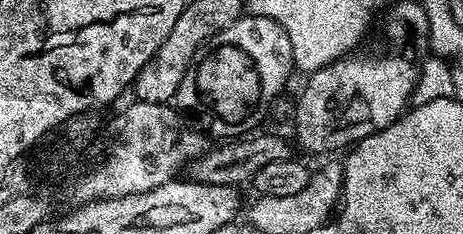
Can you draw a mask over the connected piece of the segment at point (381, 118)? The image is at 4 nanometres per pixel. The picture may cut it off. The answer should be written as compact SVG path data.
M360 52L352 53L350 56L345 58L339 58L333 64L329 64L325 68L320 70L310 71L309 77L311 78L307 82L307 87L299 94L299 103L295 106L295 138L294 141L297 143L299 141L299 146L303 150L308 150L311 154L331 154L334 150L346 151L348 148L355 145L356 142L365 140L371 134L376 134L381 132L385 128L389 128L389 124L393 124L399 118L402 118L405 111L408 109L409 103L411 101L411 94L414 92L415 85L419 78L418 65L410 62L403 54L359 54Z

